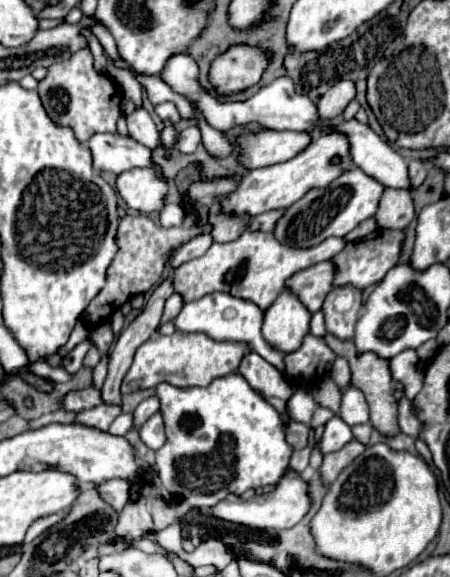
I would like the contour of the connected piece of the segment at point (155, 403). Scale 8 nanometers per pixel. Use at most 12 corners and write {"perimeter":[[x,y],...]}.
{"perimeter":[[157,396],[143,400],[135,408],[135,426],[161,410]]}

